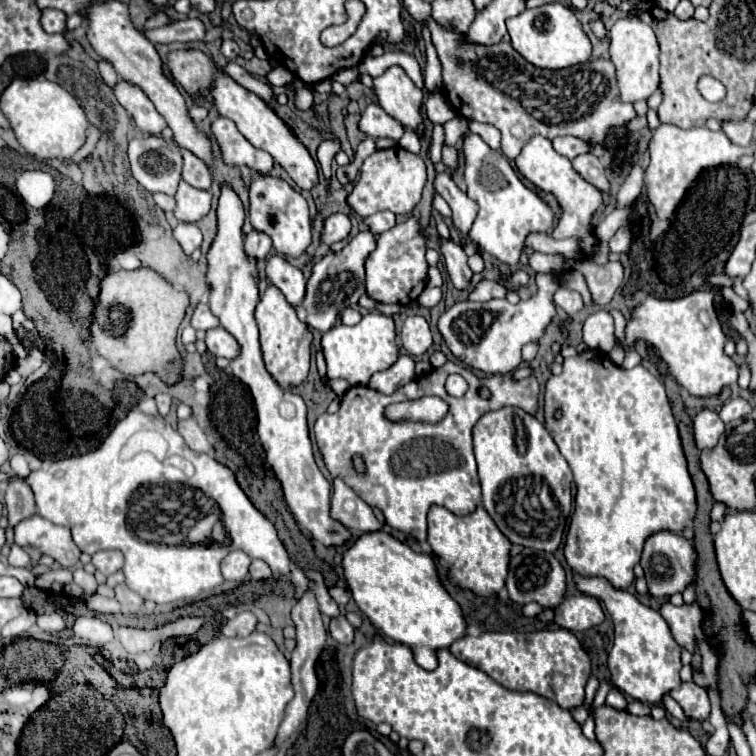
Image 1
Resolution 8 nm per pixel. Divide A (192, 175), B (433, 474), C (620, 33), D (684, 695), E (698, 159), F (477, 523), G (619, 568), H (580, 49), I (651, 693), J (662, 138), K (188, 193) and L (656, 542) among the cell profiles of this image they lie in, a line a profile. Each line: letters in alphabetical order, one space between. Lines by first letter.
A
B
C
D
E J
F
G
H
I
K
L

